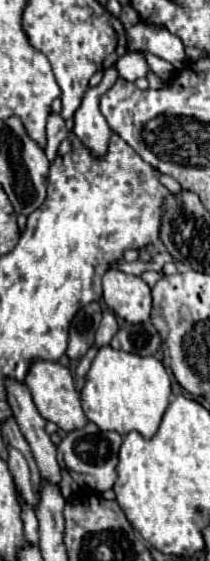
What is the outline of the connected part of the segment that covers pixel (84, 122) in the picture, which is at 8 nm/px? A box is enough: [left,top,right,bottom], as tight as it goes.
[72,66,118,158]

